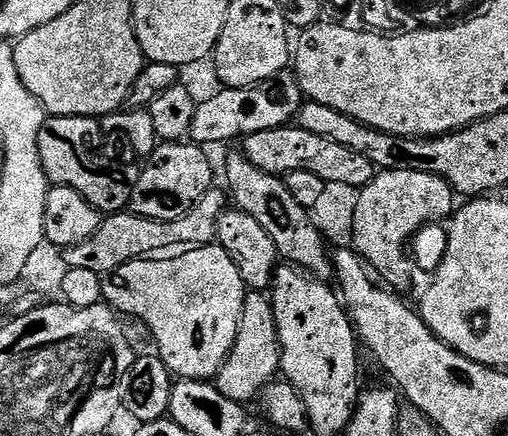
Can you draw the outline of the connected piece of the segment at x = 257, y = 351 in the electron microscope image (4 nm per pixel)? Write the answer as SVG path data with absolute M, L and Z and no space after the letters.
M248 291L241 306L235 345L213 383L221 394L225 394L225 398L233 398L238 404L246 405L247 400L253 399L254 396L256 399L263 389L280 375L280 372L279 335L270 299L262 291Z

